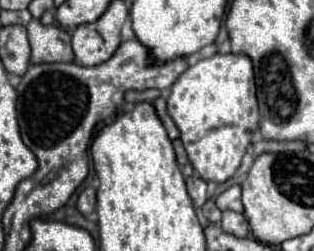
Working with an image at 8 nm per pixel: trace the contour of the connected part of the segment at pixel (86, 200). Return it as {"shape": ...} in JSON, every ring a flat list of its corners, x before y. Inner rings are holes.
{"shape":[[87,186,87,188,83,188,81,194,79,194,77,208,79,208,81,214,91,214,91,212,95,210,95,202,97,202,97,198,95,198,95,190,93,190,91,186]]}

